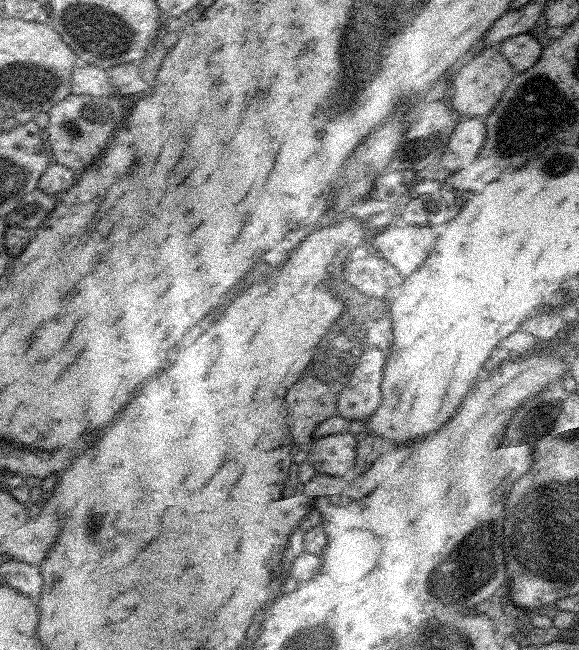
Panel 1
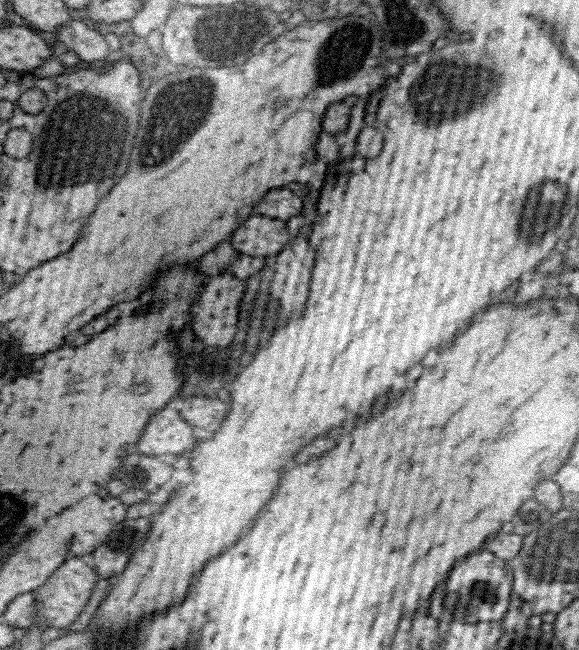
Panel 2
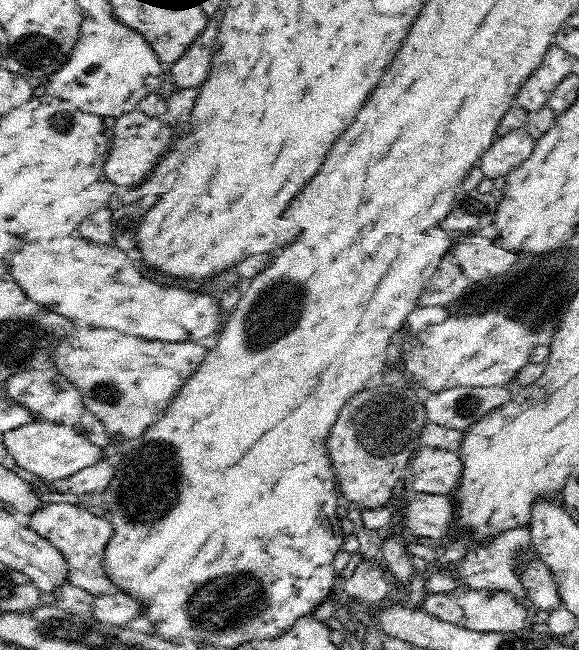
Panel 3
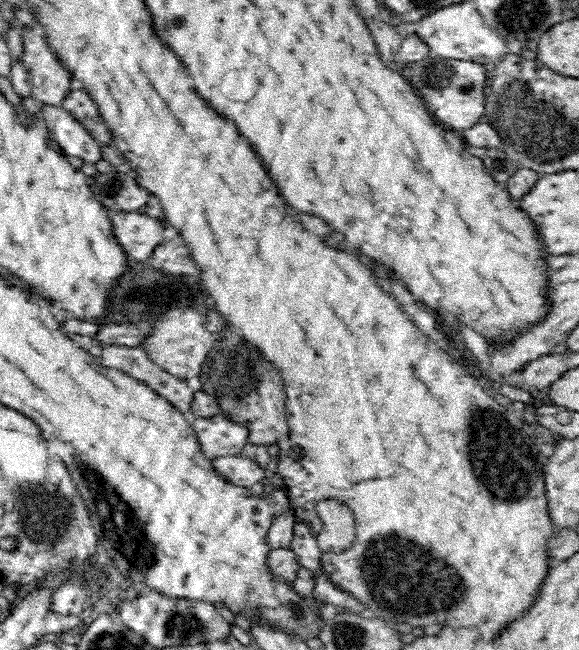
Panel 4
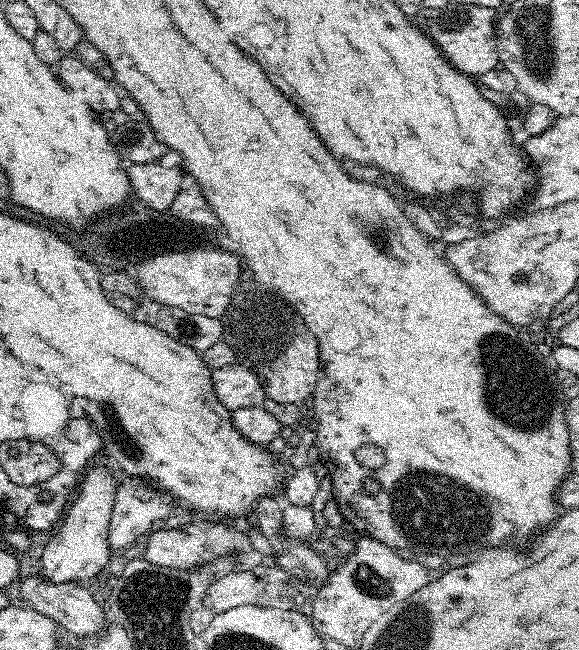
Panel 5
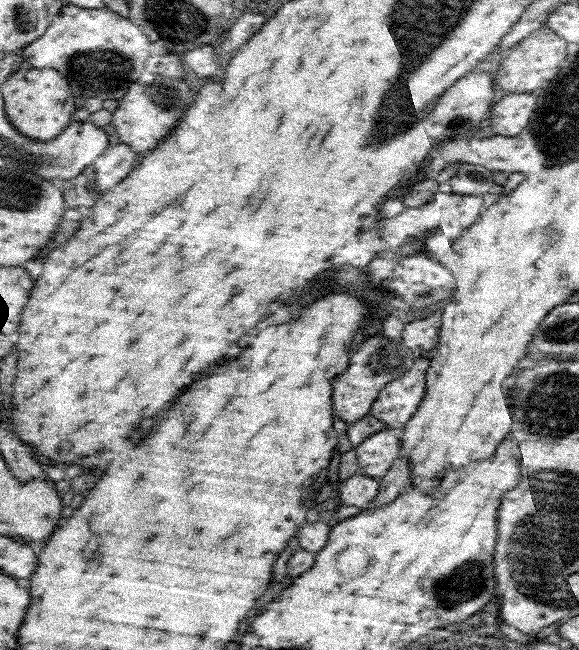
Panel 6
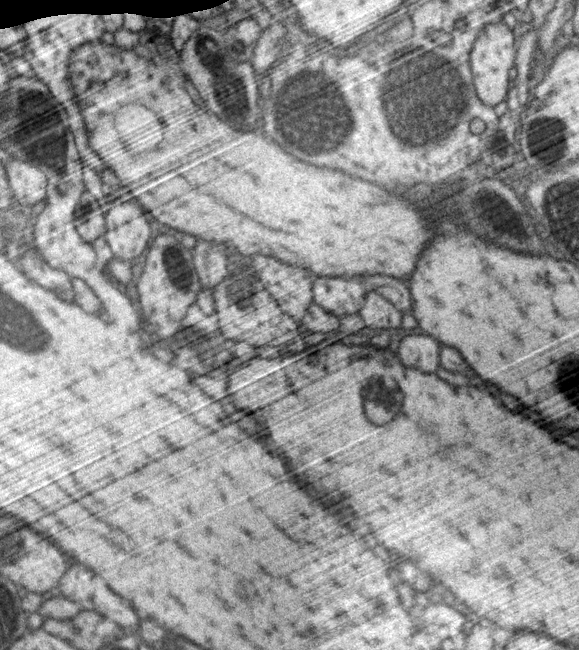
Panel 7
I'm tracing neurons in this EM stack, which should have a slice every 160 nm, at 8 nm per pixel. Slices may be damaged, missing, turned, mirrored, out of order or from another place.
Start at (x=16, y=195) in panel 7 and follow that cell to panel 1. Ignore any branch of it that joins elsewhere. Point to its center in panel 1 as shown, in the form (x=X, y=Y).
(x=469, y=138)

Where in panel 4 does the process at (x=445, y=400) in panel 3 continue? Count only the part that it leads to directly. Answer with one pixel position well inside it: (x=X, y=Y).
(x=138, y=365)

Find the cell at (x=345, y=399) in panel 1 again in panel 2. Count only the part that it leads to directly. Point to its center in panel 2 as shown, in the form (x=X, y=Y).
(x=212, y=317)

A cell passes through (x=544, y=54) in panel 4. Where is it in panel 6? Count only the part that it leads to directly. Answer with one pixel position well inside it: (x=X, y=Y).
(x=40, y=102)

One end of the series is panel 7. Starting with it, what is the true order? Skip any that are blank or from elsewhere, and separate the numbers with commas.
7, 6, 1, 2, 4, 5, 3

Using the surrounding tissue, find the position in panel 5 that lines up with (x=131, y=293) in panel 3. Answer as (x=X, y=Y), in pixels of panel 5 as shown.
(x=501, y=183)

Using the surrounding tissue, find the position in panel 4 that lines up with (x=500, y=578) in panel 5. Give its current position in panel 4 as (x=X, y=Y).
(x=462, y=637)

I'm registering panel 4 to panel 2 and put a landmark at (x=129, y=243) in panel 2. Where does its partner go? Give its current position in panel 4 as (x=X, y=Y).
(x=103, y=422)

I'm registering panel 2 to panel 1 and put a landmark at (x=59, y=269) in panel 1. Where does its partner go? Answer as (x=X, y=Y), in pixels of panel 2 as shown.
(x=522, y=457)

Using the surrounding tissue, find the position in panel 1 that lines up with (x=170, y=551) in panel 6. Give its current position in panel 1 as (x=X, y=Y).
(x=162, y=558)

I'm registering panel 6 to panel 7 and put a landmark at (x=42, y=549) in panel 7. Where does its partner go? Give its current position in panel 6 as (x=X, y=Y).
(x=151, y=130)

